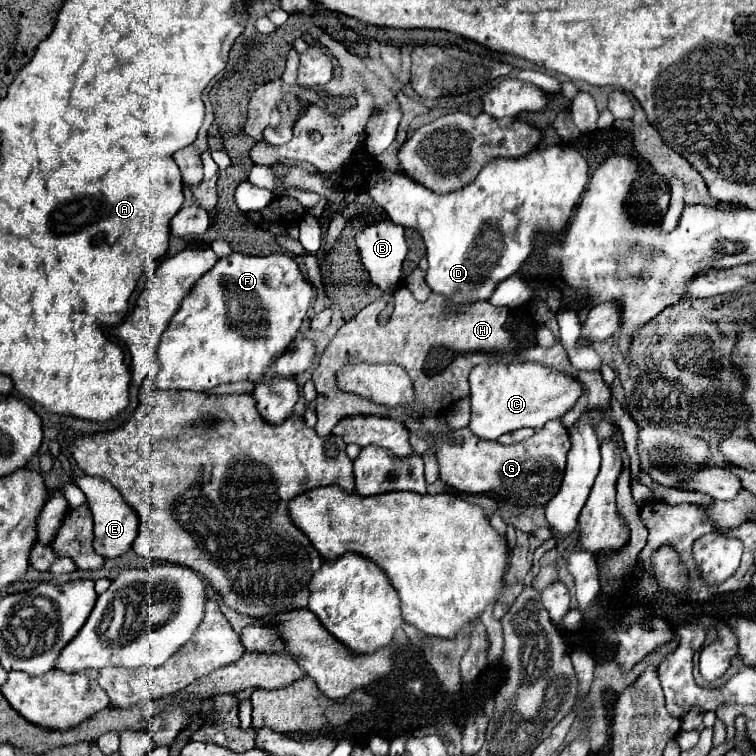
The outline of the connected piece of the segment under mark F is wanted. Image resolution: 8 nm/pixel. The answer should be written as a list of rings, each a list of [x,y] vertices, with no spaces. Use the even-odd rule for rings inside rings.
[[[274,252],[268,256],[244,256],[230,254],[220,258],[208,272],[202,276],[190,294],[182,300],[178,312],[172,316],[166,332],[162,334],[162,342],[158,348],[160,370],[156,374],[156,386],[160,390],[208,390],[224,382],[238,380],[256,380],[266,364],[274,360],[274,356],[282,354],[288,344],[298,336],[300,324],[312,306],[316,292],[306,276],[300,272],[298,264],[282,254]]]

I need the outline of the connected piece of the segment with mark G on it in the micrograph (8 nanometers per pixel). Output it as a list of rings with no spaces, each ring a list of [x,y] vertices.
[[[420,416],[414,422],[406,422],[406,428],[418,454],[436,450],[440,480],[444,480],[450,488],[464,494],[500,496],[508,504],[518,504],[518,508],[544,506],[552,500],[562,484],[562,474],[571,446],[568,429],[558,420],[546,422],[546,426],[532,438],[510,446],[478,440],[468,428],[444,430],[444,422],[440,418]]]

